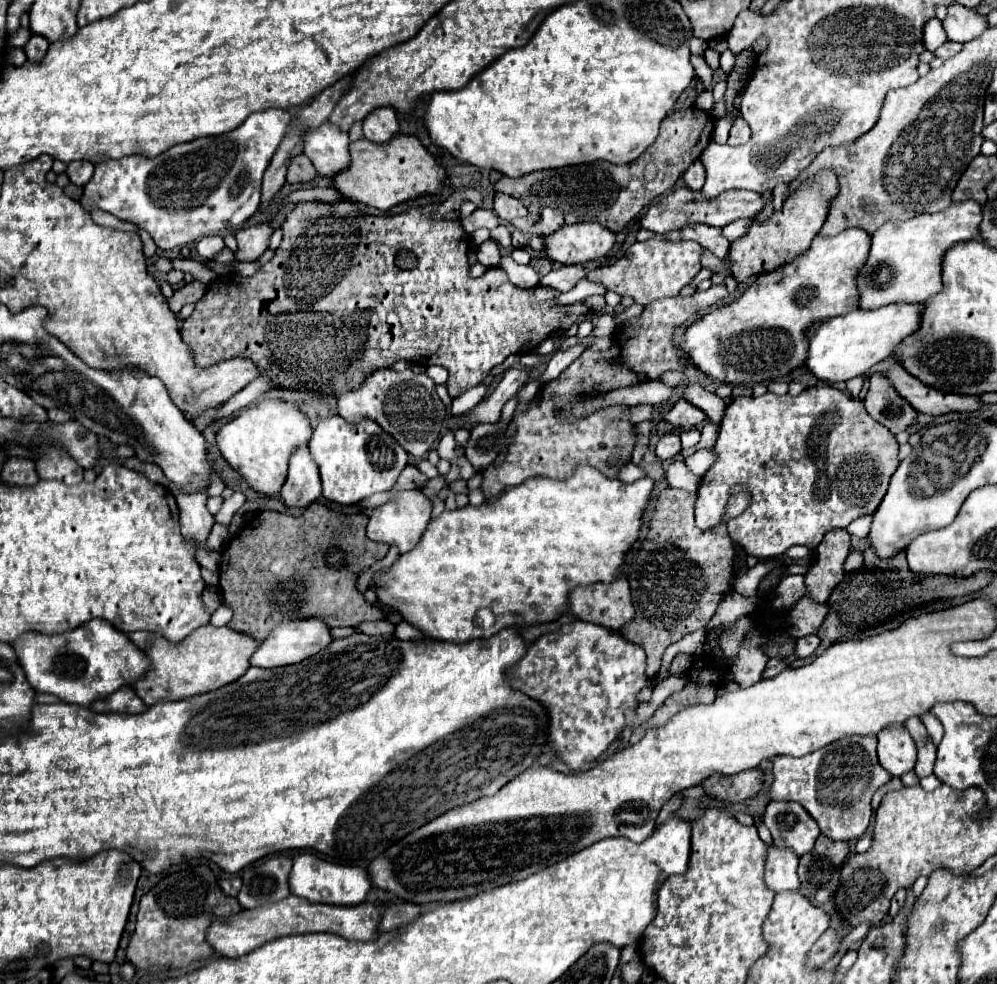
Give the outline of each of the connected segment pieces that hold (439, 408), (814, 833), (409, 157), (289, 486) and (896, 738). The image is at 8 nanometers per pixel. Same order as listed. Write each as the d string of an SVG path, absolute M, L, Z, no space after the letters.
M393 368L377 370L369 374L357 390L343 392L337 398L337 412L347 422L355 422L365 416L373 418L417 460L425 458L441 438L445 422L445 404L435 392L435 382L425 374L415 374L411 370L395 372Z
M771 802L763 814L763 822L779 848L791 848L795 854L807 854L821 830L817 822L797 802Z
M399 134L385 144L371 142L363 136L357 142L349 144L349 154L351 164L345 170L331 176L335 190L347 200L361 202L383 212L409 198L439 192L441 180L445 178L445 170L433 160L433 156L421 146L421 142L415 136Z
M299 446L289 458L289 476L281 488L281 498L287 506L307 506L321 496L319 468L309 452L309 446Z
M887 726L877 734L879 762L891 776L901 776L915 766L917 746L905 726Z

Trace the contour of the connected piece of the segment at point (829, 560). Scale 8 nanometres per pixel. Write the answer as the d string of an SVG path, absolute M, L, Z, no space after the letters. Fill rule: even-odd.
M839 528L825 534L817 546L817 562L805 574L805 596L819 604L825 604L835 584L845 574L845 558L851 552L851 536L846 529Z

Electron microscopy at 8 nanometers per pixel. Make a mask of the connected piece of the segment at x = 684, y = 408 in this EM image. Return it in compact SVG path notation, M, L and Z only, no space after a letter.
M677 400L675 406L671 410L665 412L663 420L673 424L673 426L683 426L683 428L695 428L695 426L701 426L705 422L705 414L691 406L687 400Z

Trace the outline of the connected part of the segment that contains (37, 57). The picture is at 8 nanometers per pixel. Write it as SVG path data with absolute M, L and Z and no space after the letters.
M33 34L29 38L29 42L25 44L25 54L27 54L27 60L29 62L41 62L47 54L47 48L49 48L49 42L45 38L39 38L37 34Z

